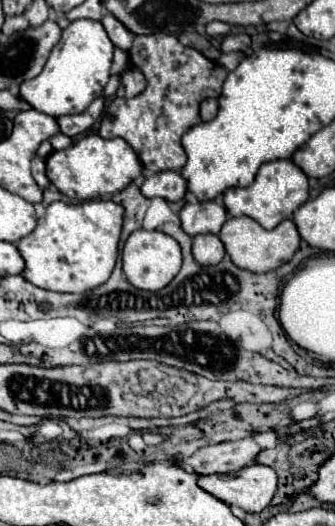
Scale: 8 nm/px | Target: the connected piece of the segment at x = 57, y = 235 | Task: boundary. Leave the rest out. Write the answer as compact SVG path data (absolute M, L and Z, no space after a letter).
M87 200L81 204L53 202L37 220L35 230L21 238L17 248L25 258L23 276L39 288L83 294L107 282L119 254L123 206L111 200Z

